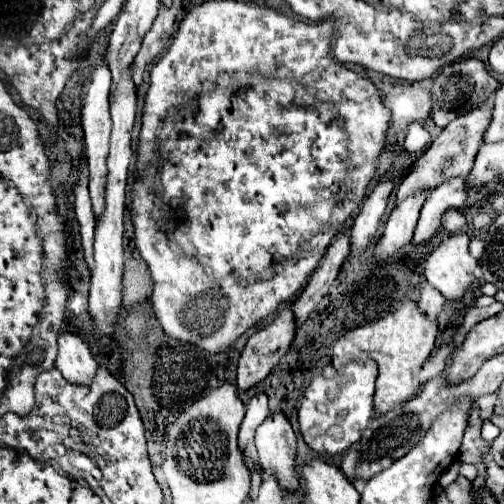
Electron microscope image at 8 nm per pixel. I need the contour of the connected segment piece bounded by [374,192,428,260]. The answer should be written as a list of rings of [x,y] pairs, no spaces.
[[[418,192],[416,196],[406,198],[400,206],[392,210],[386,230],[374,248],[376,260],[386,260],[388,256],[398,254],[398,250],[402,250],[402,246],[406,246],[412,240],[414,226],[418,222],[420,208],[424,206],[426,198],[428,192]]]

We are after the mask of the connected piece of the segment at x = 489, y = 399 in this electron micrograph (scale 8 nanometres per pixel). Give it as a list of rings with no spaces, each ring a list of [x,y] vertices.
[[[496,394],[482,396],[482,398],[478,400],[478,406],[480,406],[480,416],[482,416],[482,420],[486,420],[486,418],[490,418],[490,416],[492,416],[492,412],[494,412],[494,400],[496,400]]]

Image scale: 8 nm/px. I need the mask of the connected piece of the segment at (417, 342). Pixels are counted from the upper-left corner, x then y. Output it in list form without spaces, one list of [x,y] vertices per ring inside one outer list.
[[[404,300],[402,306],[386,318],[370,322],[366,326],[346,332],[336,344],[332,354],[332,366],[338,370],[350,360],[374,360],[378,366],[376,394],[374,394],[374,414],[384,416],[396,404],[410,400],[420,390],[418,372],[428,360],[436,340],[436,322],[430,322],[412,300]]]

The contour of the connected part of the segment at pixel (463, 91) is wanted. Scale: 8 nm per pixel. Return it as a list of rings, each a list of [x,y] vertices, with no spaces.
[[[462,58],[450,66],[444,66],[432,86],[432,120],[436,126],[446,128],[454,118],[478,108],[478,104],[484,104],[490,94],[494,94],[498,88],[498,82],[490,72],[486,72],[484,64],[476,58]]]

